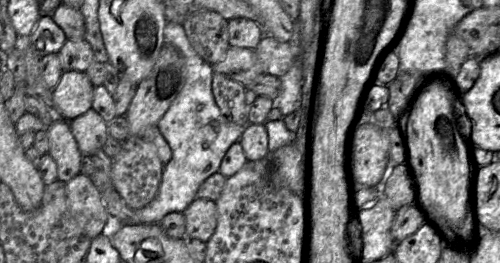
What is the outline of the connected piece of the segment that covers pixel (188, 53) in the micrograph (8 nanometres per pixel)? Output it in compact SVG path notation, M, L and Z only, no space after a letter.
M167 22L164 28L164 39L165 43L173 45L182 53L186 63L184 86L156 125L171 147L172 157L171 160L164 165L161 183L155 198L146 206L134 210L131 221L125 221L123 224L160 224L163 217L168 213L184 212L193 200L197 198L200 185L209 176L219 172L221 161L227 150L233 143L239 141L245 129L245 125L231 123L221 113L212 93L213 67L203 60L195 51L183 27L174 22Z

